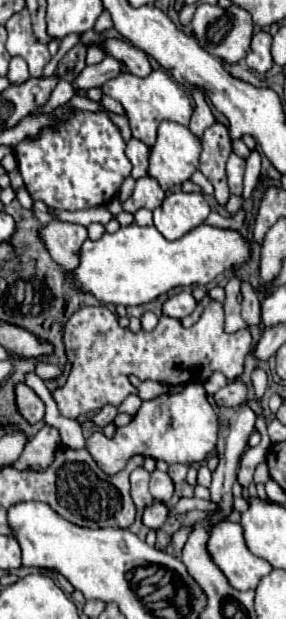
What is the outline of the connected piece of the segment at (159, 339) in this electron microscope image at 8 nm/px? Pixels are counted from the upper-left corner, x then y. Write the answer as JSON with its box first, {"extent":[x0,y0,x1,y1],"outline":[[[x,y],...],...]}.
{"extent":[52,300,252,418],"outline":[[[212,300],[200,320],[190,328],[184,328],[178,318],[162,316],[152,332],[132,332],[118,324],[118,316],[106,306],[88,306],[72,314],[64,330],[64,346],[70,362],[70,374],[64,386],[52,392],[58,408],[64,416],[78,418],[92,410],[100,410],[106,404],[120,406],[126,396],[136,394],[130,376],[138,380],[156,380],[166,386],[176,384],[204,384],[214,372],[222,372],[228,380],[236,380],[244,370],[244,358],[252,350],[250,330],[238,330],[234,334],[224,332],[224,308]]]}

